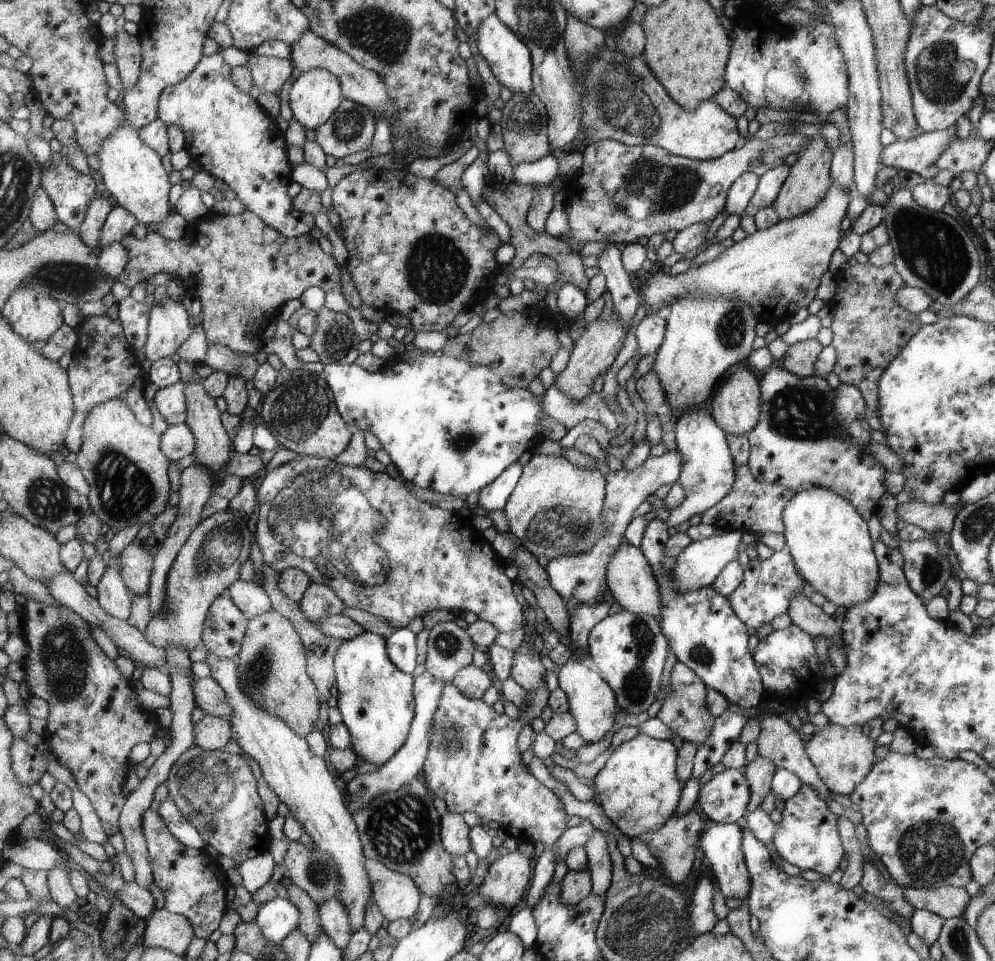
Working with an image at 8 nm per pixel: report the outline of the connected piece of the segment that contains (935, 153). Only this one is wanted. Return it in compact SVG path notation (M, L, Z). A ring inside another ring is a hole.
M953 125L945 130L922 132L912 140L898 140L884 147L882 164L916 174L925 181L934 179L939 172L936 160L959 135L958 128Z

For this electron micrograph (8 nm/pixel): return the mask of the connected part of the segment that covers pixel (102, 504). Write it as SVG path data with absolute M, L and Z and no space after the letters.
M124 400L100 402L84 422L84 445L75 466L90 486L87 498L91 511L114 531L134 525L151 526L168 506L170 459L160 452L160 436L136 420Z

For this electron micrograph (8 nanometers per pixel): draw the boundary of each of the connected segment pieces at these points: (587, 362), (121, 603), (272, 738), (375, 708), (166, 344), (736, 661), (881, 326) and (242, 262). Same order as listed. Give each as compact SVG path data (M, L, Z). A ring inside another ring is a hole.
M617 315L610 316L609 320L590 322L586 325L581 338L575 342L574 350L570 352L570 359L565 370L559 373L554 383L559 391L564 392L566 396L580 400L586 398L593 392L594 380L603 376L605 371L616 361L616 356L624 345L628 329L618 318Z
M119 555L108 560L107 570L98 589L97 602L112 617L128 621L131 614L132 600L135 596L125 585L119 572Z
M208 654L206 663L211 669L211 678L214 678L228 695L233 711L228 722L237 735L236 742L240 749L258 762L262 777L276 793L280 803L289 807L290 815L300 822L304 833L312 839L314 847L323 854L328 854L340 870L340 894L337 900L344 904L348 912L352 933L358 932L366 921L368 902L373 896L371 880L367 875L366 856L363 854L358 824L347 810L344 796L334 784L336 780L334 776L330 776L326 760L310 754L310 748L304 738L295 734L284 720L270 715L248 698L239 684L236 659L220 659Z
M365 631L357 638L344 641L340 646L335 657L335 682L338 690L337 710L352 738L351 750L356 757L363 758L364 762L374 764L376 767L383 766L404 746L410 733L415 716L413 676L400 671L390 660L384 638Z
M167 297L155 302L148 317L147 342L144 344L147 363L177 353L178 348L192 335L187 303Z
M655 519L647 522L641 541L643 554L649 560L660 582L663 596L663 610L660 622L664 635L671 640L672 651L689 670L692 670L702 680L702 683L711 690L722 694L729 705L735 704L741 709L757 707L762 702L762 676L754 666L754 658L748 654L747 624L735 614L734 608L727 597L720 595L712 586L688 593L680 593L673 584L673 573L663 568L663 554L667 541L669 527L664 519Z
M869 263L849 265L835 276L834 281L838 284L838 291L833 297L835 314L832 316L832 326L830 326L834 334L831 346L837 353L833 372L842 383L858 387L863 398L867 400L868 407L878 412L880 410L879 379L912 336L921 330L922 325L916 314L910 313L897 303L897 294L906 285L893 264L884 267L876 267Z
M211 211L193 224L192 228L194 234L188 234L178 241L163 238L155 231L148 231L142 240L138 240L133 234L127 235L120 242L129 252L129 262L123 274L115 281L131 290L136 284L146 282L155 274L163 272L182 280L186 288L194 286L195 298L203 307L204 318L200 326L209 345L221 345L239 354L255 355L262 344L262 328L276 321L278 310L284 302L300 299L310 286L318 286L325 293L341 289L341 284L337 281L341 268L331 254L322 250L318 240L308 234L299 238L287 238L274 227L264 224L251 211L236 216L222 216Z

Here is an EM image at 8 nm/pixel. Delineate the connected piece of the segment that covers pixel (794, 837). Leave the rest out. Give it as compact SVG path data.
M804 785L796 797L786 801L782 815L773 839L774 848L780 858L801 871L815 871L823 879L839 868L845 854L838 834L837 817L812 787Z

